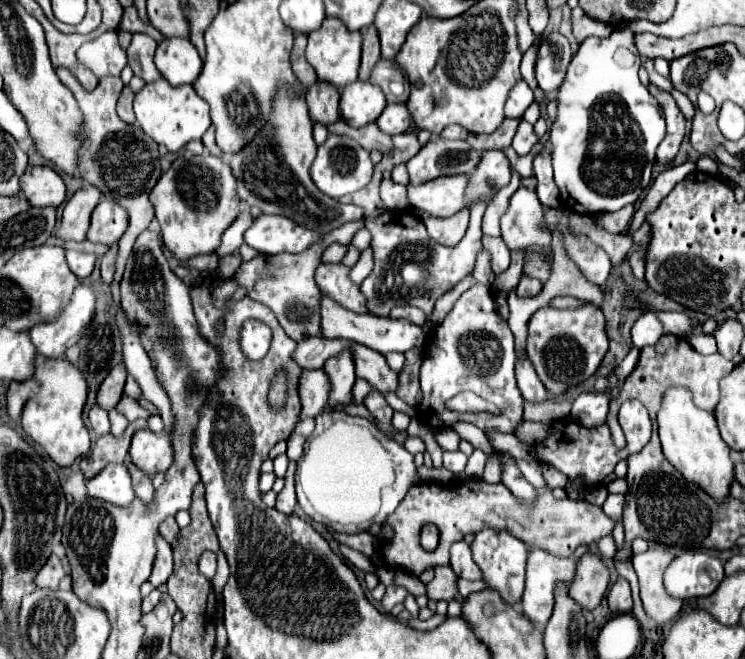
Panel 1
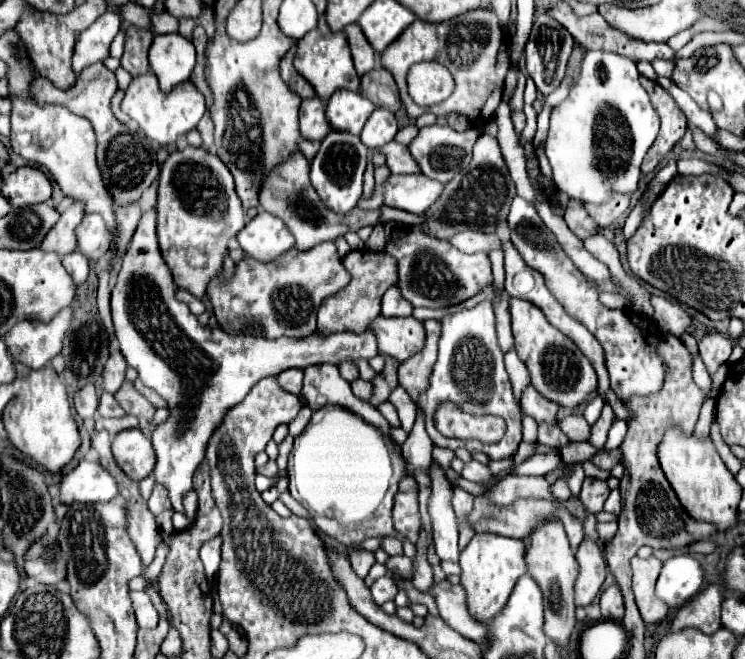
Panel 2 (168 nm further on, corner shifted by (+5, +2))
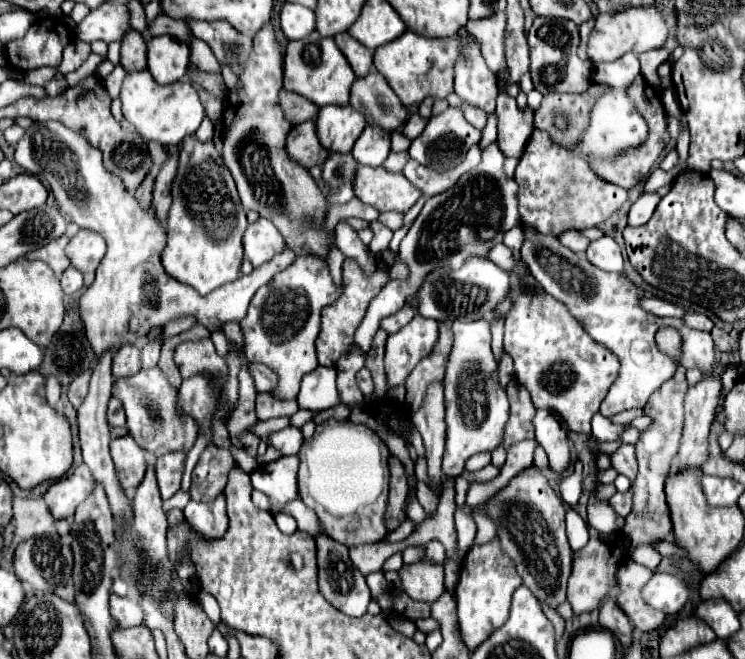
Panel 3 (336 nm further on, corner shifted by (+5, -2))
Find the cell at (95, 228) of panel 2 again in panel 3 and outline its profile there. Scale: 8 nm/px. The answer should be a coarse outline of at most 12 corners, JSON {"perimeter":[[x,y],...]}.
{"perimeter":[[80,230],[66,254],[80,272],[96,272],[106,242],[92,230]]}

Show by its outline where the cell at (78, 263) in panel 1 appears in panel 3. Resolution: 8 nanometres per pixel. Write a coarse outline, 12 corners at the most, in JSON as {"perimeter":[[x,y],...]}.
{"perimeter":[[70,266],[62,274],[64,294],[82,288],[82,272]]}

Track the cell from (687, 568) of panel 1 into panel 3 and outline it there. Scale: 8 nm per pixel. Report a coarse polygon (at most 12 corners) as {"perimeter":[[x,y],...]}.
{"perimeter":[[654,574],[642,590],[648,606],[676,614],[688,586],[674,574]]}

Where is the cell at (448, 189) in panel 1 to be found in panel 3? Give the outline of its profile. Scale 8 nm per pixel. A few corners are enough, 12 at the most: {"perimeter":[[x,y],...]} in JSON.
{"perimeter":[[356,168],[356,198],[408,212],[422,196],[404,174]]}

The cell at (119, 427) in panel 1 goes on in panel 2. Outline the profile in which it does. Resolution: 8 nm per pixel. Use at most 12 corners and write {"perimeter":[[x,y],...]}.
{"perimeter":[[102,394],[98,412],[104,418],[124,416],[114,396]]}

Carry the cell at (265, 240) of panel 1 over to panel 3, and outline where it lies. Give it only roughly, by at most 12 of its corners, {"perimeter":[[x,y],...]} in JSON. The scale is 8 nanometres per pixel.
{"perimeter":[[266,218],[244,232],[254,268],[270,262],[286,242]]}

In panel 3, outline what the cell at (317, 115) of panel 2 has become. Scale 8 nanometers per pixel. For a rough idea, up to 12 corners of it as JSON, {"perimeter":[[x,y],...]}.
{"perimeter":[[314,122],[294,126],[286,150],[306,170],[322,166],[328,152]]}

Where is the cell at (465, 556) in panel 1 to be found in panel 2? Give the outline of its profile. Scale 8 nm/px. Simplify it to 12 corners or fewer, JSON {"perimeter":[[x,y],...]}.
{"perimeter":[[436,466],[430,468],[436,554],[460,558],[452,486]]}

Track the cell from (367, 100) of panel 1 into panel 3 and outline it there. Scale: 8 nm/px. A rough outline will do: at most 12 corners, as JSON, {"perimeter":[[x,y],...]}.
{"perimeter":[[324,106],[316,118],[320,144],[348,154],[366,126],[350,106]]}

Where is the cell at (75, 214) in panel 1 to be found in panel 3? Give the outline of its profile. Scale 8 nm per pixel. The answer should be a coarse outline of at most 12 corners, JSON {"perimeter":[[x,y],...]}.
{"perimeter":[[68,236],[28,252],[26,260],[42,260],[56,274],[70,266],[64,252]]}

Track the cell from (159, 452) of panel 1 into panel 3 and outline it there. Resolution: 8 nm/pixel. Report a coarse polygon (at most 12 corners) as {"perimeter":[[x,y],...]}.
{"perimeter":[[132,436],[110,442],[122,488],[138,486],[146,472],[144,450]]}

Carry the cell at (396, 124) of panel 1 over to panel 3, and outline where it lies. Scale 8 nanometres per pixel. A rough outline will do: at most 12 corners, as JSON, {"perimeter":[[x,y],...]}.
{"perimeter":[[366,126],[352,148],[364,166],[382,166],[390,154],[390,134]]}

